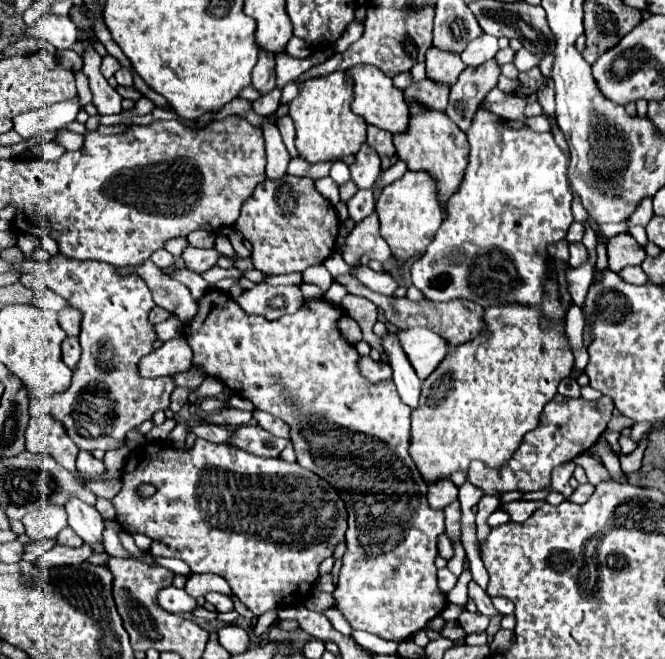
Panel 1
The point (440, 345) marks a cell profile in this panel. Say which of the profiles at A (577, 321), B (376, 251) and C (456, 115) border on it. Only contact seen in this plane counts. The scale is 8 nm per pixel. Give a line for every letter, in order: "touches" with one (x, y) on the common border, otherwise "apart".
A: apart
B: apart
C: apart

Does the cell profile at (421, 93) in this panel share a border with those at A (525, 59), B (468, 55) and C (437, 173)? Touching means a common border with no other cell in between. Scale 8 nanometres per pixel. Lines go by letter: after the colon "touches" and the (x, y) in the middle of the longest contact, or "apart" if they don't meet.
A: apart
B: apart
C: touches (426, 105)

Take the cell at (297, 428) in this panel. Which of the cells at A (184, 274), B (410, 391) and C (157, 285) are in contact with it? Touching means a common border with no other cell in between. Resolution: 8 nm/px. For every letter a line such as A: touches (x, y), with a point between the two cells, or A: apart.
A: touches (203, 294)
B: touches (399, 394)
C: touches (195, 313)

